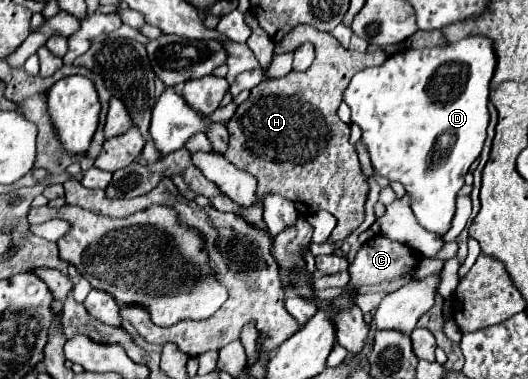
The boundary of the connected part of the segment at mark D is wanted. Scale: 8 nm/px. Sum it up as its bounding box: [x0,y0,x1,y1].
[345,35,495,237]

